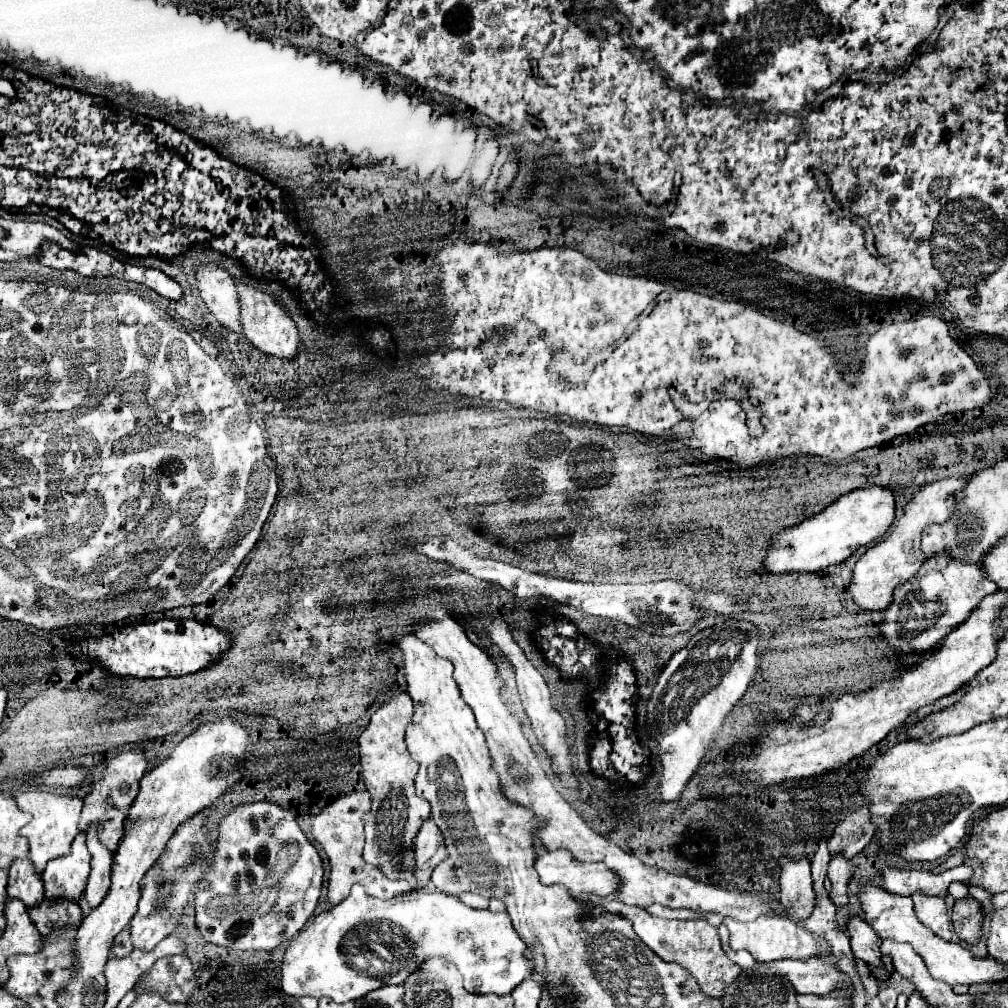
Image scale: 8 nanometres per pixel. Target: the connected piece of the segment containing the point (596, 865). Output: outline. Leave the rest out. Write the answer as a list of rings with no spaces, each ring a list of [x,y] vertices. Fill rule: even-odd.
[[[564,850],[546,852],[536,858],[536,870],[544,884],[564,884],[572,890],[572,896],[584,894],[616,896],[622,880],[616,872],[608,870],[602,862],[580,862]]]

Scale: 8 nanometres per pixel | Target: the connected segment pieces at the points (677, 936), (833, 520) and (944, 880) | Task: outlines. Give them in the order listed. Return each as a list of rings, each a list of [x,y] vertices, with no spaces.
[[[600,898],[600,904],[606,910],[612,910],[614,914],[620,914],[620,916],[632,920],[634,932],[638,934],[638,938],[648,948],[652,948],[662,960],[684,966],[698,980],[700,988],[708,996],[720,998],[720,994],[724,994],[724,986],[728,986],[732,982],[732,972],[740,972],[740,968],[724,954],[724,950],[720,946],[718,930],[712,928],[706,920],[662,920],[656,916],[650,916],[642,908],[626,906],[626,904],[622,904],[618,900],[610,900],[610,898]]]
[[[866,486],[852,490],[830,504],[824,512],[804,520],[798,526],[786,528],[772,538],[772,550],[766,556],[764,568],[772,574],[784,572],[824,572],[828,566],[850,558],[860,546],[866,546],[892,526],[896,518],[896,504],[890,488]]]
[[[956,866],[942,874],[932,874],[924,870],[900,870],[900,868],[886,868],[882,874],[880,884],[894,894],[912,896],[912,894],[928,894],[946,898],[950,882],[966,881],[972,876],[970,866]]]

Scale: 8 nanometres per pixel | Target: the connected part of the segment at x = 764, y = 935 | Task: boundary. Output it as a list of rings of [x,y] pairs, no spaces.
[[[764,914],[752,922],[732,922],[732,918],[724,918],[724,926],[730,932],[730,948],[732,950],[748,950],[756,962],[774,962],[774,960],[808,960],[820,956],[822,946],[820,938],[800,928],[784,914]]]

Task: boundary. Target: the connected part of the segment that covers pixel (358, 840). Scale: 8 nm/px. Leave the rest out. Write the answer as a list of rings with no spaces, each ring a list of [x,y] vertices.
[[[352,792],[338,796],[330,800],[318,816],[314,816],[312,836],[314,840],[324,848],[328,860],[330,860],[330,890],[328,890],[328,902],[330,906],[340,904],[344,898],[348,898],[350,888],[354,884],[362,884],[366,888],[368,896],[374,898],[392,898],[398,894],[404,894],[410,890],[408,882],[396,882],[388,880],[376,866],[370,866],[362,860],[362,838],[364,838],[364,822],[362,816],[368,812],[370,798],[368,792]]]

